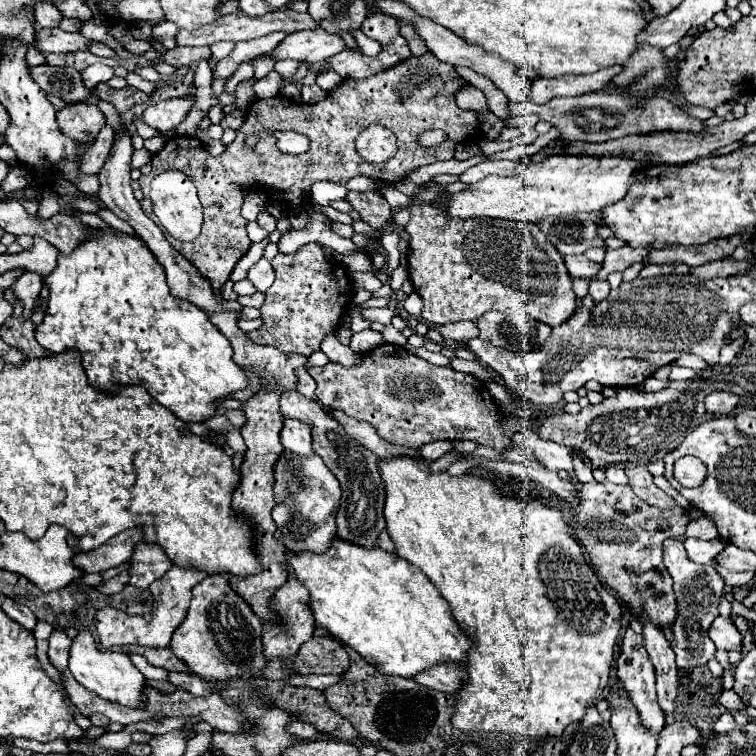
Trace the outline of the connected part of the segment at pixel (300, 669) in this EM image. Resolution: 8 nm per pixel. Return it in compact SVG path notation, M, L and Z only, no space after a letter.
M312 637L300 647L300 653L292 657L290 663L300 675L338 675L350 667L350 657L338 639Z

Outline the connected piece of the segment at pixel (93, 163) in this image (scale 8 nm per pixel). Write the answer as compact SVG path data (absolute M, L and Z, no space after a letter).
M106 125L98 133L96 141L82 155L82 159L80 159L80 171L82 173L88 173L88 175L96 175L100 171L100 165L104 165L104 161L106 161L106 157L110 153L112 141L114 141L114 129Z

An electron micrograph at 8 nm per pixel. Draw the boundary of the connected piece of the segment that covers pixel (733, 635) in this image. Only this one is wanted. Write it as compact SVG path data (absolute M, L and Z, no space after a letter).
M716 617L710 627L710 639L714 641L716 649L726 651L742 651L742 633L736 629L732 619Z

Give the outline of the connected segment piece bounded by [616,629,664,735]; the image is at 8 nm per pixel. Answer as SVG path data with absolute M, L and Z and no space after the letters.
M626 629L624 633L624 641L622 641L622 647L620 647L620 655L618 655L618 661L616 661L616 667L618 667L618 679L624 681L628 693L630 693L630 699L632 703L636 705L638 713L640 713L640 719L642 723L654 733L658 735L662 729L664 729L664 715L660 713L660 707L656 703L656 687L654 687L654 665L644 649L644 637L634 633L632 629Z

